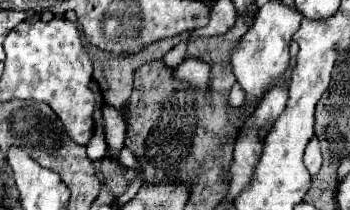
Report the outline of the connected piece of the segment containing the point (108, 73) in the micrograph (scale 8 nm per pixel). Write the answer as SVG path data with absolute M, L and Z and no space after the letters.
M185 32L177 38L161 40L157 44L151 44L149 48L145 48L143 52L127 56L127 58L117 58L115 54L109 56L101 50L93 50L93 56L89 56L93 62L93 80L99 84L103 100L107 104L113 104L115 110L121 114L119 108L125 106L131 96L135 70L139 66L143 66L145 62L163 58L171 48L175 48L179 42L187 40L189 36L191 36L191 32Z

